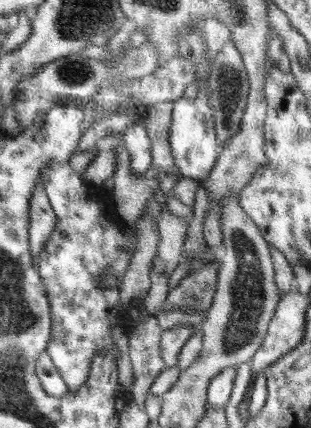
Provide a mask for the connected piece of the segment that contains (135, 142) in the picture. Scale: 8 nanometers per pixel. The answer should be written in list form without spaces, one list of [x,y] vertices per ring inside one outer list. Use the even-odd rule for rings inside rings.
[[[131,123],[126,132],[126,144],[131,159],[133,174],[145,174],[152,165],[151,141],[143,125]]]

